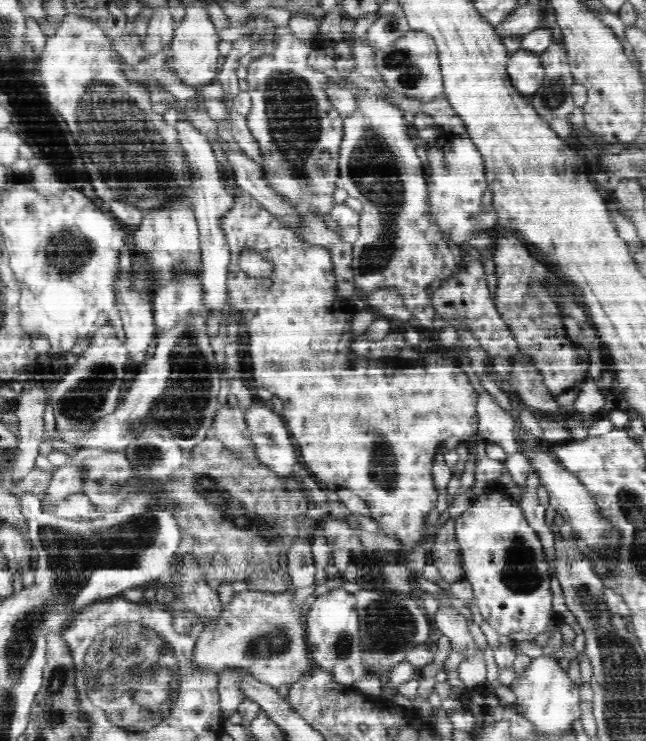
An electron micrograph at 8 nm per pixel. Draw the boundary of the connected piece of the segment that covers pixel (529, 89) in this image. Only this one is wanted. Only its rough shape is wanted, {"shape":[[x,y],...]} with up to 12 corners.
{"shape":[[509,53],[507,71],[528,97],[545,75],[539,53]]}

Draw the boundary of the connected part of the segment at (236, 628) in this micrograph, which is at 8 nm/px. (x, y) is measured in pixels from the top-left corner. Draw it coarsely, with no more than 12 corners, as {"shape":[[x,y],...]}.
{"shape":[[241,591],[206,622],[199,664],[280,686],[312,662],[300,606]]}

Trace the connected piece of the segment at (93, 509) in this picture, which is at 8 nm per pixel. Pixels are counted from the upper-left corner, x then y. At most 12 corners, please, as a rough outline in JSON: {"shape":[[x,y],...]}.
{"shape":[[83,490],[39,495],[40,511],[62,519],[92,518],[104,511]]}

